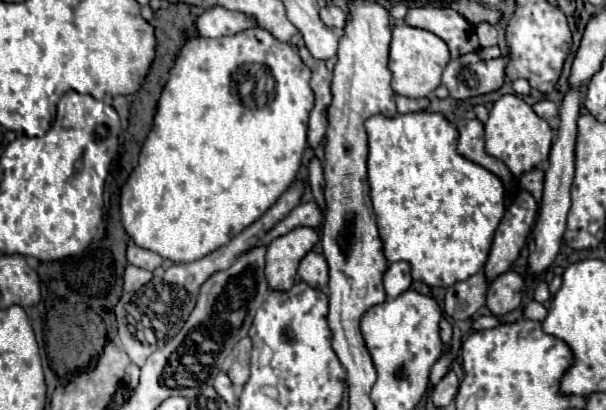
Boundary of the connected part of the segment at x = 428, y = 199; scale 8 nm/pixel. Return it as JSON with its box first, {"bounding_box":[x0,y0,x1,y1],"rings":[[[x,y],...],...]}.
{"bounding_box":[366,113,504,287],"rings":[[[406,113],[396,117],[370,117],[366,123],[370,141],[368,183],[376,213],[384,255],[390,263],[406,261],[410,275],[430,287],[450,287],[480,273],[488,259],[494,231],[504,215],[504,183],[488,169],[464,159],[456,151],[458,131],[440,113]]]}

